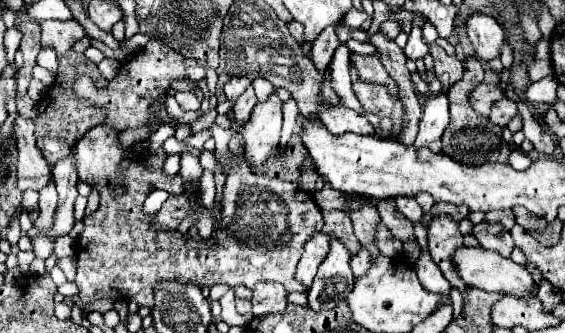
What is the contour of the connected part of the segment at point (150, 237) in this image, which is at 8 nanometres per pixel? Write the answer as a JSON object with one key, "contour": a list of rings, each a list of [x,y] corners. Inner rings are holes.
{"contour":[[[98,125],[78,139],[72,149],[79,179],[85,183],[96,180],[96,189],[100,191],[100,207],[84,217],[84,231],[74,243],[78,261],[76,285],[84,305],[98,299],[112,299],[136,301],[138,307],[152,309],[154,287],[170,279],[194,283],[200,289],[210,289],[218,283],[252,289],[258,281],[276,281],[282,283],[286,291],[306,291],[306,287],[294,279],[296,263],[302,257],[304,243],[324,227],[322,213],[310,193],[304,193],[294,183],[260,177],[252,173],[242,159],[234,157],[232,171],[224,185],[218,245],[208,247],[202,241],[184,239],[180,233],[164,233],[150,227],[150,217],[142,215],[142,203],[150,185],[166,189],[170,195],[180,195],[180,175],[146,169],[144,157],[148,153],[138,149],[122,151],[116,147],[116,137],[118,133],[112,127]],[[122,159],[130,159],[126,173],[118,171]],[[114,187],[124,187],[124,195],[114,195]]]}

